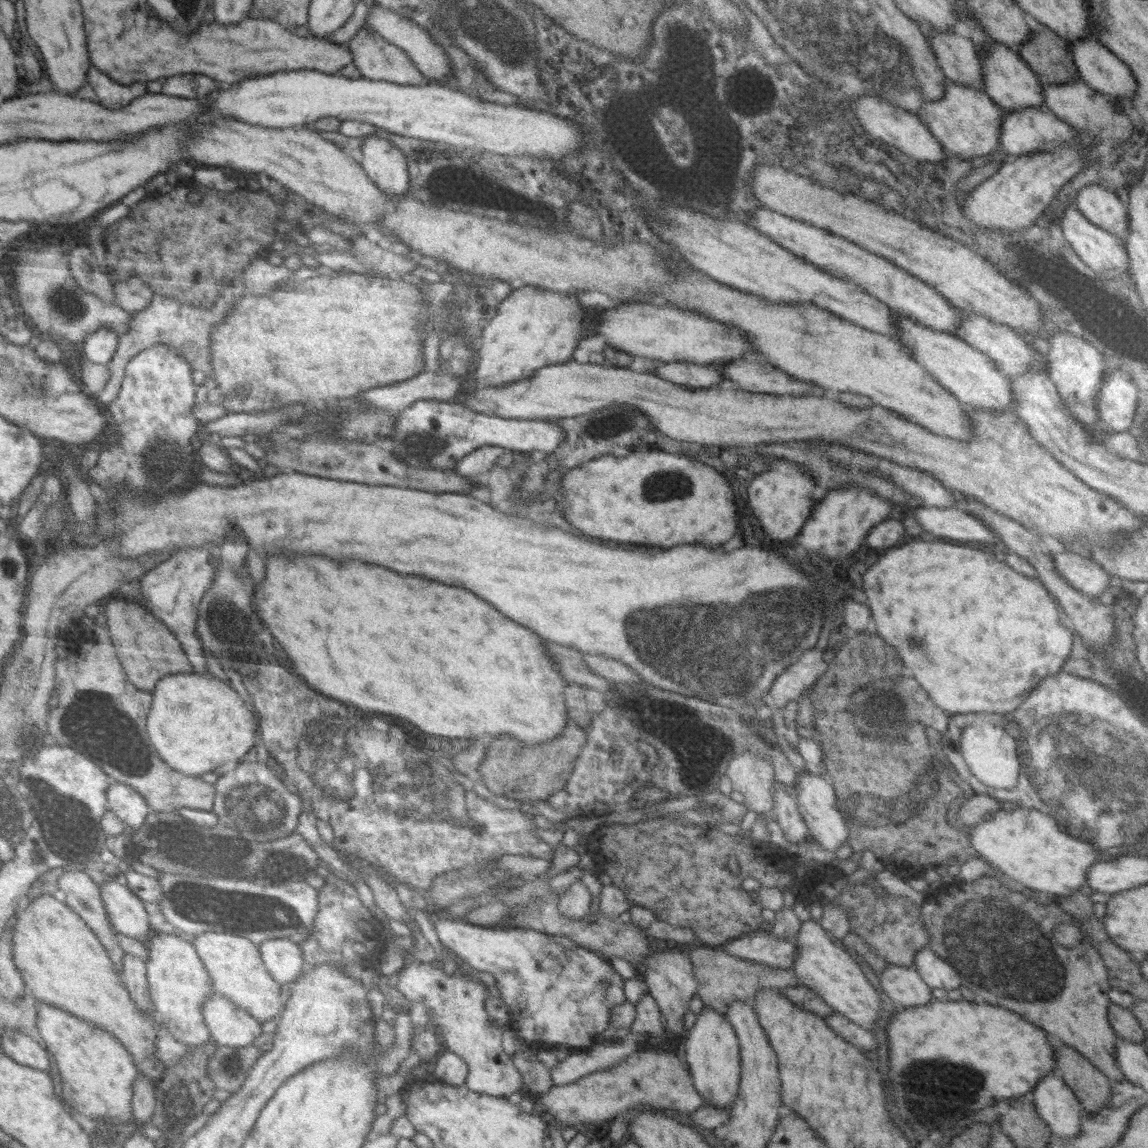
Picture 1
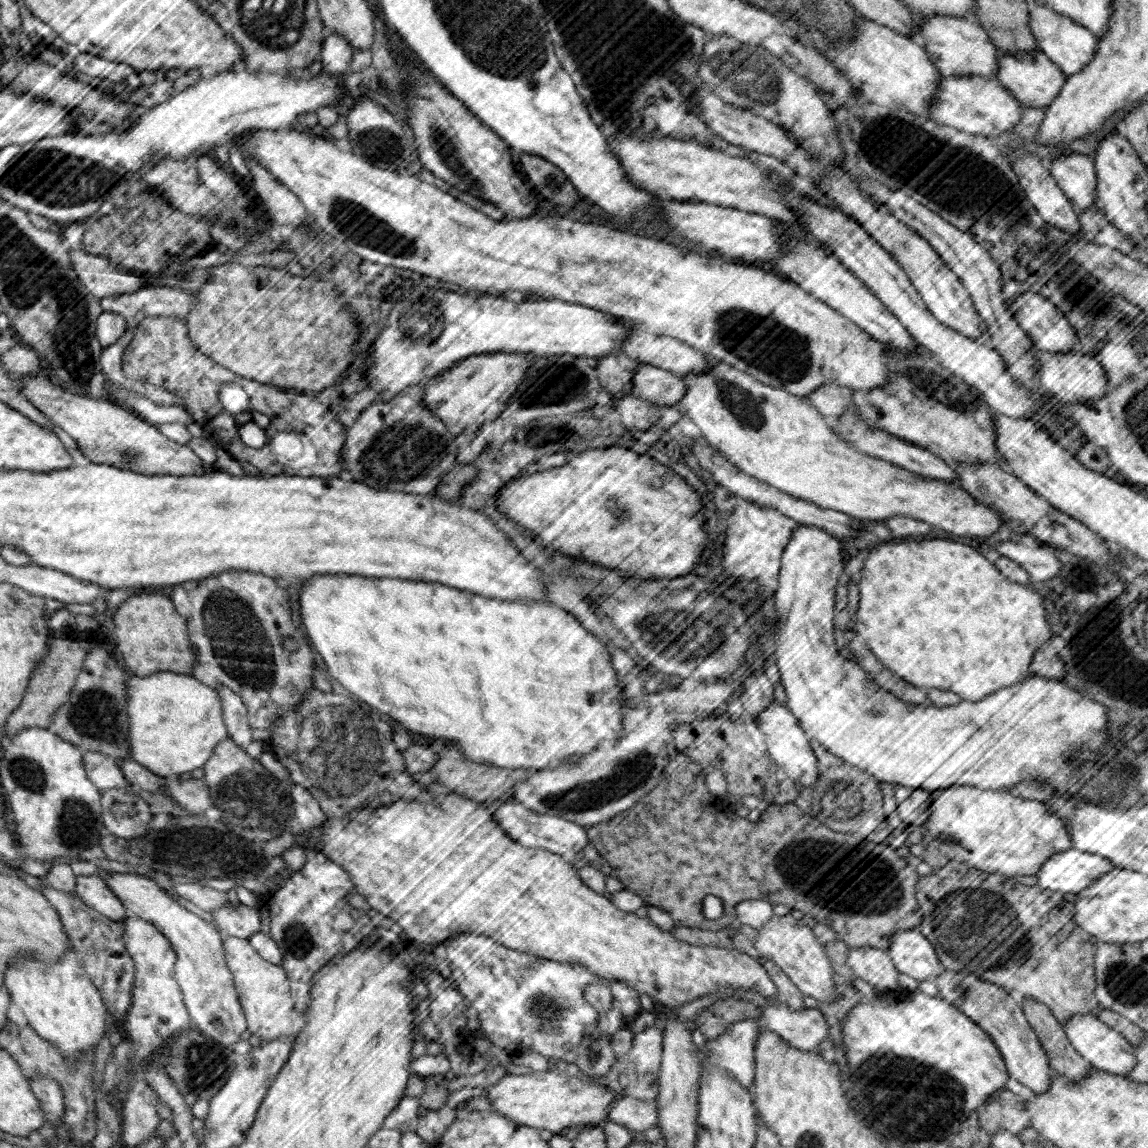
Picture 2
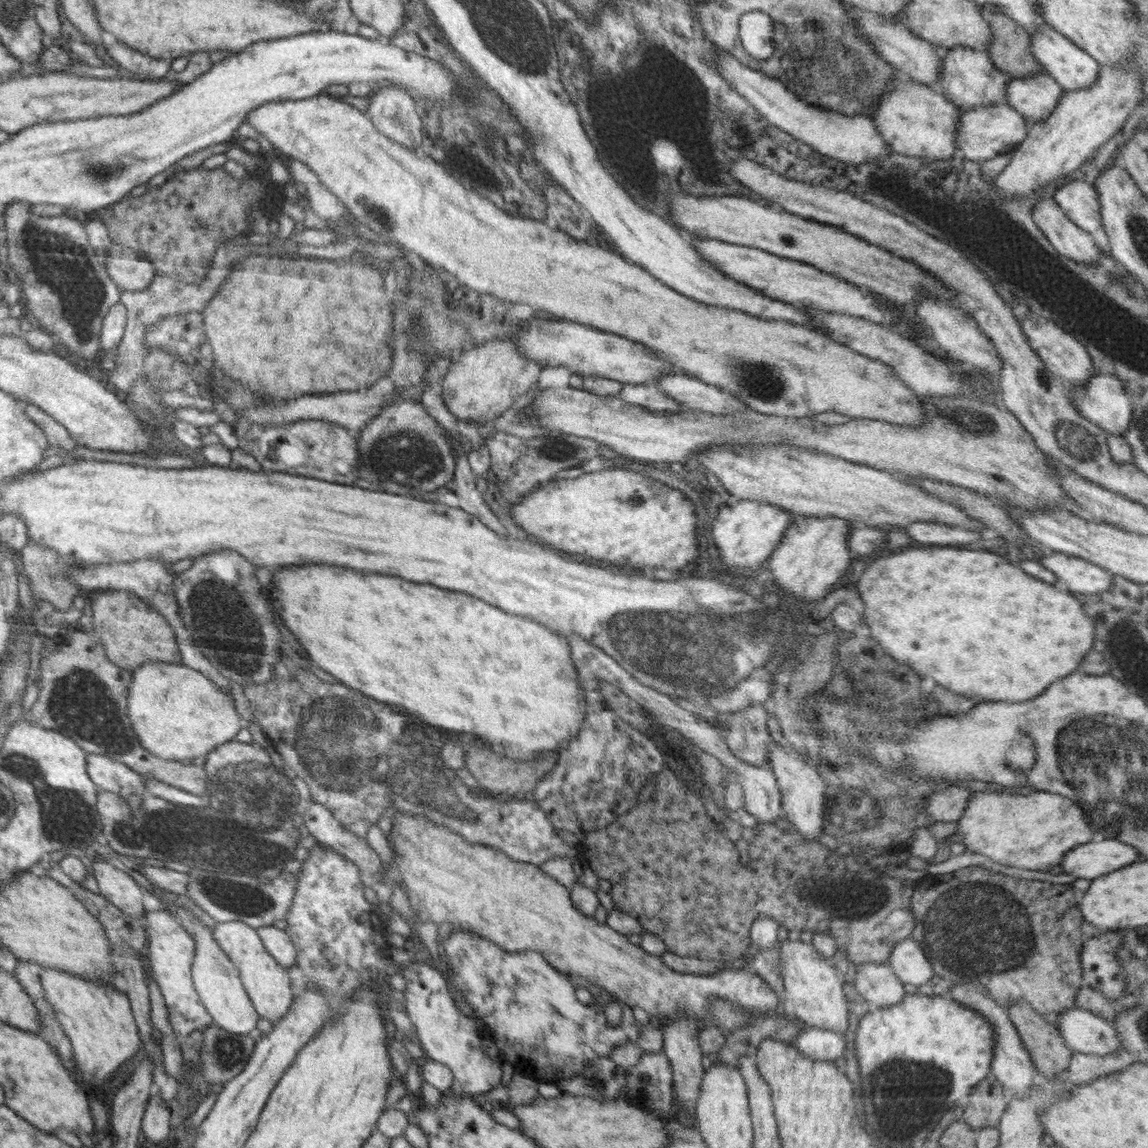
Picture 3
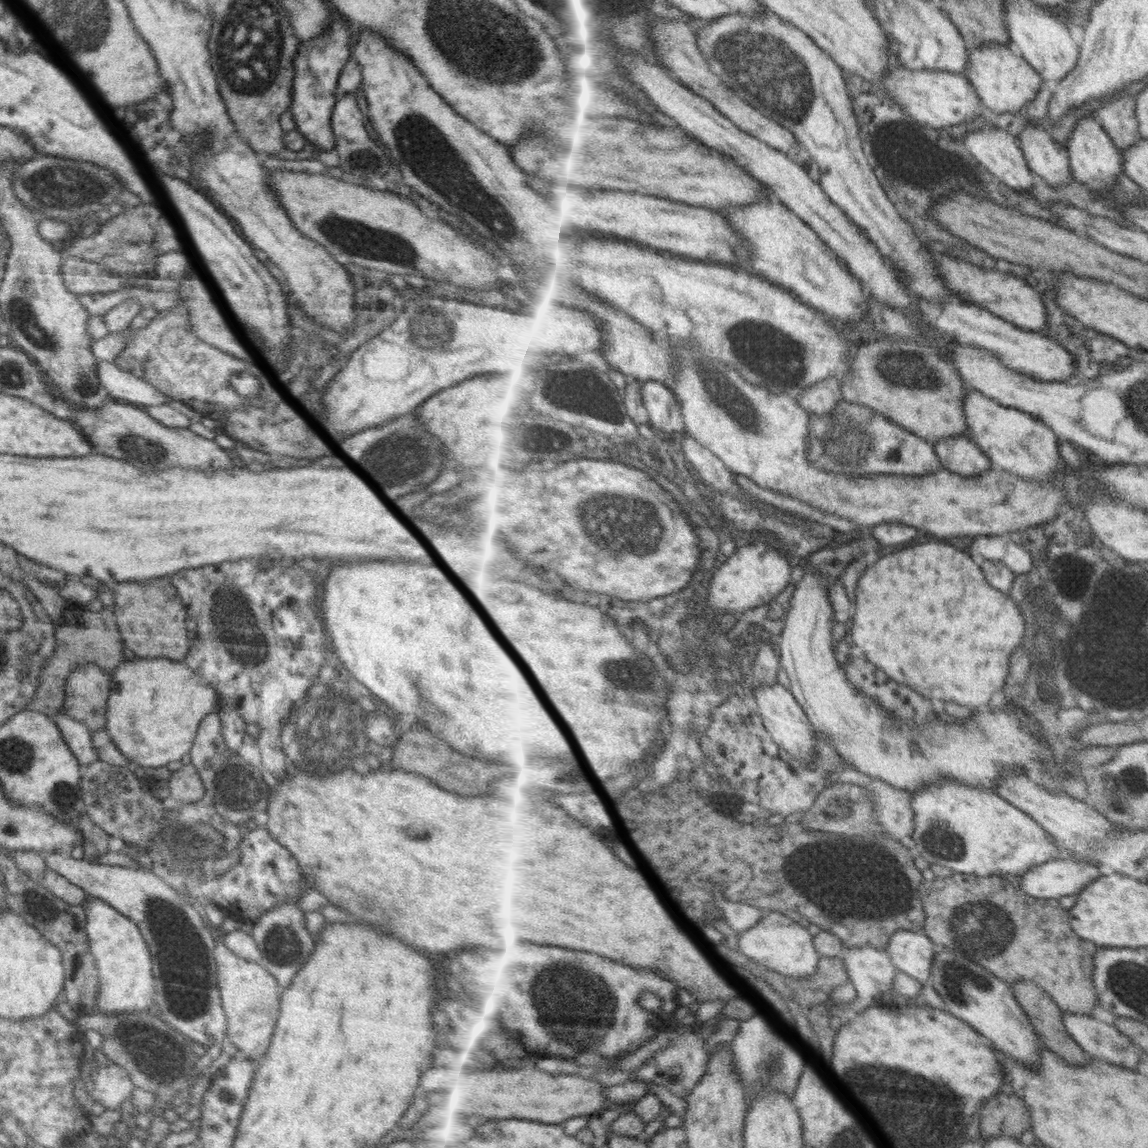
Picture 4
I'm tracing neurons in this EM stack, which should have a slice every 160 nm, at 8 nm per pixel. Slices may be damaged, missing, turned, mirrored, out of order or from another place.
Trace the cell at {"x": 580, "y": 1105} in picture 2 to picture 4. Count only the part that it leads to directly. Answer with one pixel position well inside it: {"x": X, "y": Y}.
{"x": 491, "y": 1095}

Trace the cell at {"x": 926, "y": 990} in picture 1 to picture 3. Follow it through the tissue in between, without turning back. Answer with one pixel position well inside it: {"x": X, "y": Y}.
{"x": 877, "y": 983}

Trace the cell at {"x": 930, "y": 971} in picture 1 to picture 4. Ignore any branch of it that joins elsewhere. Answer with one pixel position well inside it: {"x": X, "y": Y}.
{"x": 912, "y": 953}

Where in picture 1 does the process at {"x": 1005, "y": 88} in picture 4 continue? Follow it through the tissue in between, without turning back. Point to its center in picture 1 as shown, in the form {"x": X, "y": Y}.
{"x": 1076, "y": 104}

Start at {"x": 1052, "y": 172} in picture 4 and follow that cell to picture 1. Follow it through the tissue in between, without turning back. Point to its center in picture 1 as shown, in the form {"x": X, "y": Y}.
{"x": 1102, "y": 207}

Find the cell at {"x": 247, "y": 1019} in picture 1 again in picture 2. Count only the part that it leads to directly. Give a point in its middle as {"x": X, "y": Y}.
{"x": 206, "y": 983}

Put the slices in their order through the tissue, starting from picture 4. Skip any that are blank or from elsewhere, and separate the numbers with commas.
4, 2, 3, 1

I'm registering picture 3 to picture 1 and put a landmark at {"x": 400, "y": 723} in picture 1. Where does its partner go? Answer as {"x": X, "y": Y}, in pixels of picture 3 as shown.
{"x": 406, "y": 713}

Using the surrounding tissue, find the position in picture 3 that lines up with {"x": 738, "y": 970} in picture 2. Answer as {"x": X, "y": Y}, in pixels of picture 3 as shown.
{"x": 742, "y": 1001}

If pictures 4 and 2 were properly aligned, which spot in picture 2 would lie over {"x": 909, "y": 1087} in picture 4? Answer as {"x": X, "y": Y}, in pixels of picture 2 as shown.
{"x": 899, "y": 1077}

